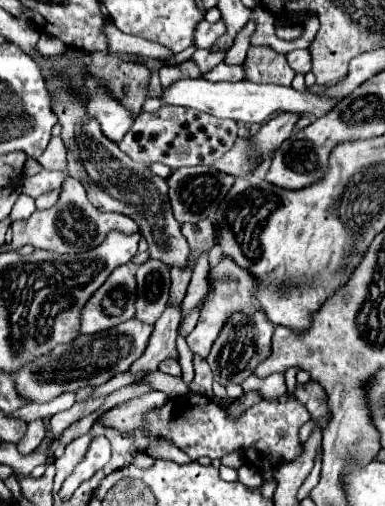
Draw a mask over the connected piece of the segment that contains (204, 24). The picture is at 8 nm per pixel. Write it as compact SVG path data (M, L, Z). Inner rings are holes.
M200 21L200 25L194 31L194 47L198 49L210 49L210 43L214 43L214 39L218 39L218 35L222 35L224 27L222 21L210 25L208 21Z

